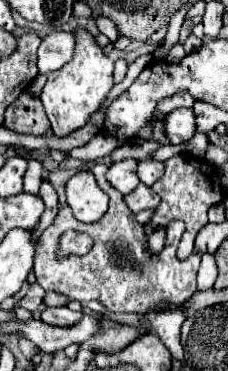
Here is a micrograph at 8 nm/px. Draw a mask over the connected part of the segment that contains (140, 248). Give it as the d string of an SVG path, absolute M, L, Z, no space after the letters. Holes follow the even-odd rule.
M97 164L91 168L91 172L97 176L99 186L109 194L109 210L95 224L83 224L75 220L67 204L61 206L55 222L39 238L39 248L33 268L37 282L45 290L57 290L77 302L101 300L111 312L151 312L151 310L183 304L197 292L195 276L199 270L201 254L193 252L187 260L177 258L177 246L185 228L181 220L169 222L169 238L165 242L165 250L153 254L147 244L145 226L139 224L135 220L135 214L127 208L127 204L123 204L123 194L115 192L115 188L107 184L105 180L107 168L109 166L105 164ZM67 230L87 232L93 238L91 252L87 252L85 256L77 256L77 254L57 256L59 238Z

